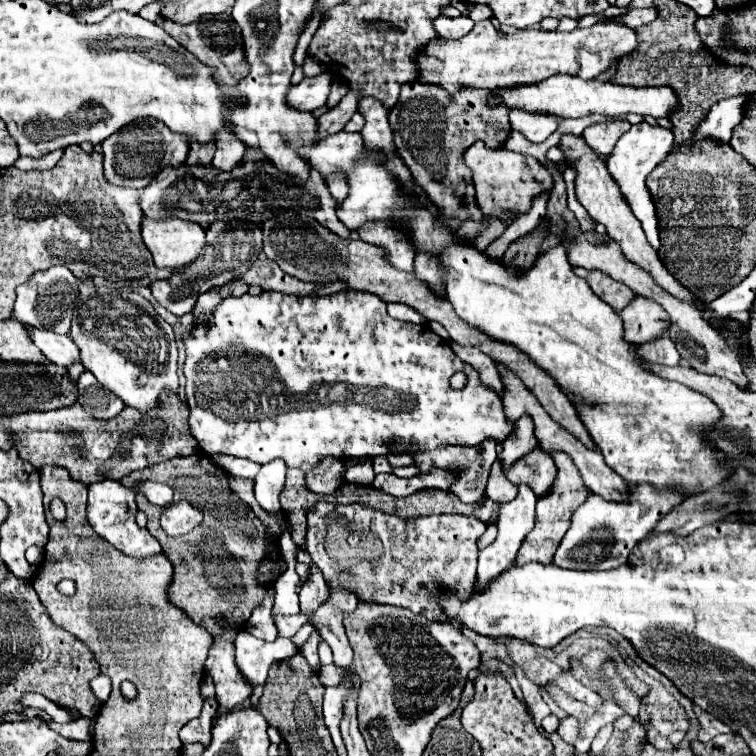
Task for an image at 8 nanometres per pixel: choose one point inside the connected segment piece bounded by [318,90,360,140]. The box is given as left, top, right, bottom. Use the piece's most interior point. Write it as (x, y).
(335, 119)

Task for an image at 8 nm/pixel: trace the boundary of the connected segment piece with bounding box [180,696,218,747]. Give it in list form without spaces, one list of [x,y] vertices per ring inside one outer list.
[[[216,696],[214,698],[208,698],[204,702],[204,710],[200,714],[200,718],[188,722],[182,730],[180,730],[180,740],[184,744],[196,744],[196,742],[202,743],[207,747],[211,742],[211,730],[212,720],[214,720],[214,712],[218,710],[218,700]]]

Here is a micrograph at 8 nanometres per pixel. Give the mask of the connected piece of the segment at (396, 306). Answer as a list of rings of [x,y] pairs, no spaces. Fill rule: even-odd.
[[[388,303],[387,311],[390,316],[398,318],[398,320],[404,320],[404,322],[412,322],[412,324],[424,324],[423,316],[418,316],[418,312],[414,312],[412,308],[408,308],[405,304],[400,303]]]

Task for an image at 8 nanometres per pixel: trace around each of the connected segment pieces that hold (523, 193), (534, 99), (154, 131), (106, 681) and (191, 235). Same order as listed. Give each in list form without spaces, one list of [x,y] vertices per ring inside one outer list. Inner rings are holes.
[[[474,142],[464,154],[464,162],[474,174],[476,200],[482,214],[494,216],[502,222],[508,222],[526,214],[532,206],[532,200],[544,192],[550,192],[554,186],[552,174],[536,158],[522,156],[506,148],[488,150],[482,142]]]
[[[552,76],[540,84],[518,86],[514,90],[500,92],[498,96],[490,96],[486,102],[490,108],[506,106],[508,110],[526,110],[534,114],[552,114],[558,118],[580,118],[588,114],[602,114],[602,116],[620,116],[620,114],[642,114],[654,118],[668,118],[672,108],[678,106],[676,92],[668,86],[660,88],[632,88],[632,86],[618,86],[612,82],[600,80],[582,80],[578,76]]]
[[[138,120],[138,124],[128,124],[122,128],[122,132],[114,132],[110,140],[102,142],[104,174],[114,186],[144,188],[160,170],[168,166],[178,168],[186,160],[186,148],[190,148],[190,140],[170,132],[166,126],[162,126],[160,120]]]
[[[98,676],[98,678],[94,678],[92,682],[90,682],[90,688],[92,688],[92,692],[96,694],[96,698],[100,700],[100,702],[106,702],[108,700],[108,696],[110,696],[110,690],[112,690],[112,684],[110,684],[110,678],[108,676]]]
[[[142,218],[142,242],[158,268],[180,268],[196,260],[206,246],[206,230],[188,220]]]

